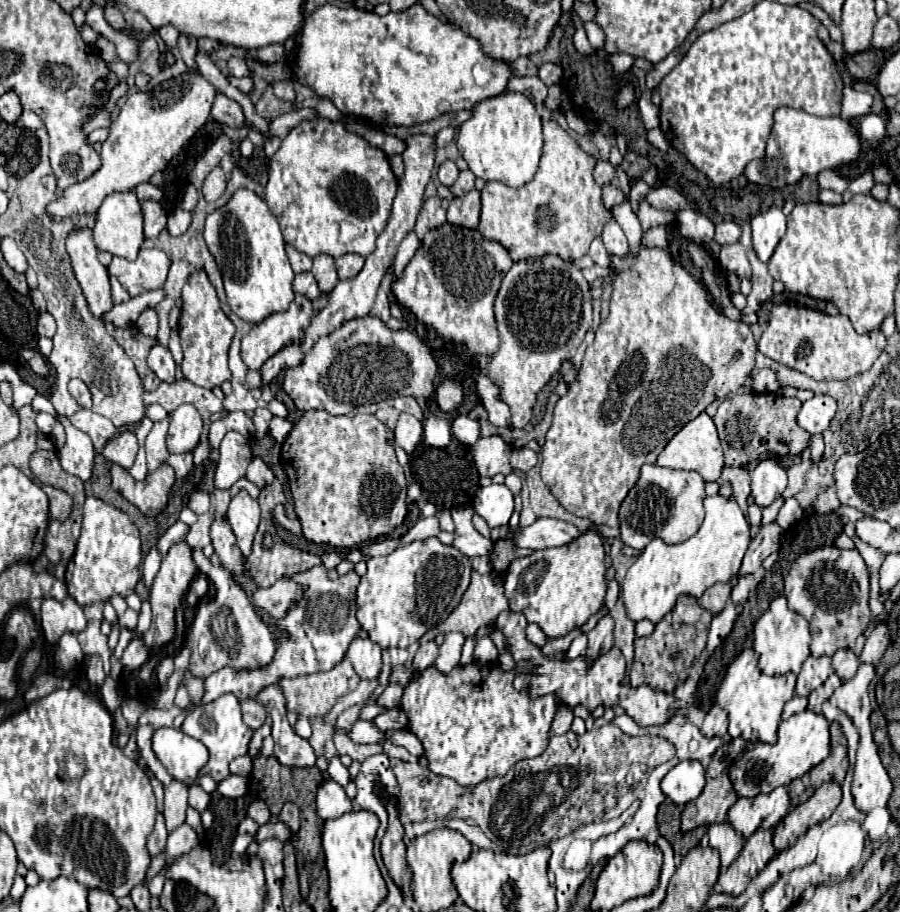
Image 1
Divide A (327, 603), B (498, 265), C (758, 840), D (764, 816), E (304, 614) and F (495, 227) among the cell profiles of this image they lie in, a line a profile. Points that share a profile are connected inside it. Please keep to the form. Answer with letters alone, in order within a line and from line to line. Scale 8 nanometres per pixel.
A E
B
C
D
F

